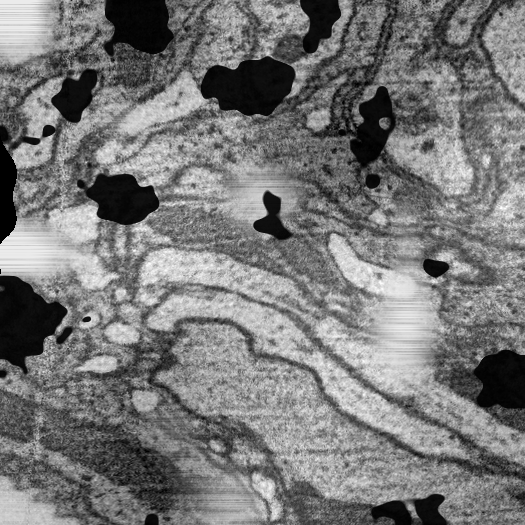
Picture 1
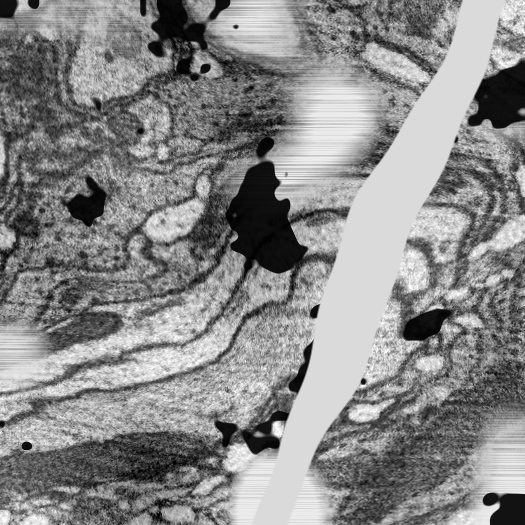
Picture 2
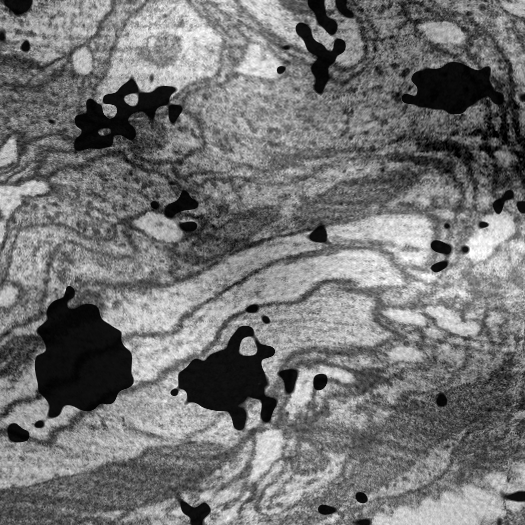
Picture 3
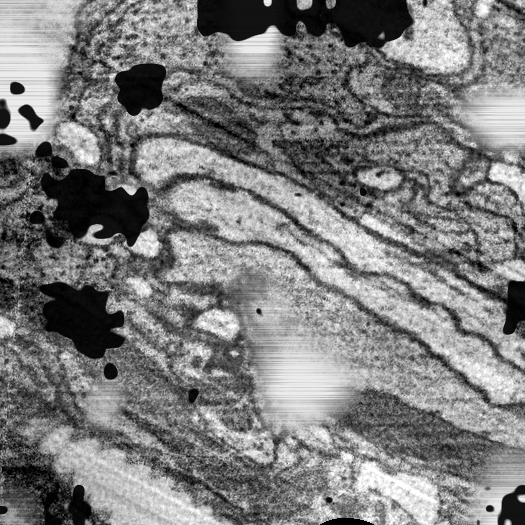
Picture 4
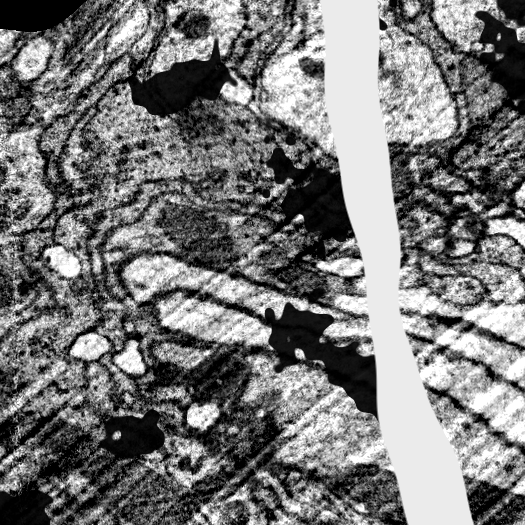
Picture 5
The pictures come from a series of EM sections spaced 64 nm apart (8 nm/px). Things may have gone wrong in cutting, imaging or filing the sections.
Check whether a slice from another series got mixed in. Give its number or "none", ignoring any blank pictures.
none

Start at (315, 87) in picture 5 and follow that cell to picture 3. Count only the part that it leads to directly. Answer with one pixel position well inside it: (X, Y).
(154, 53)

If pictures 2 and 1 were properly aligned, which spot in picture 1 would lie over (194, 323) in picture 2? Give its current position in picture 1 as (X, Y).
(376, 369)

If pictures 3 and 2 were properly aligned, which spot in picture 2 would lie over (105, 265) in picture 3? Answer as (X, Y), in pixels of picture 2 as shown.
(116, 289)

